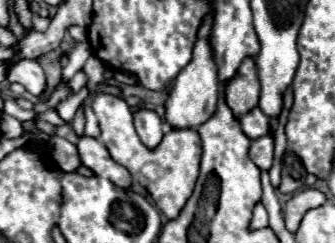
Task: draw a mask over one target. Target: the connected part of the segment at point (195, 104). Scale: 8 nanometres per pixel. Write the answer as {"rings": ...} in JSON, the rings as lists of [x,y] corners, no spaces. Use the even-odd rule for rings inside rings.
{"rings":[[[211,16],[205,18],[203,26],[199,28],[199,40],[193,50],[193,60],[183,68],[165,100],[165,122],[171,128],[185,130],[185,128],[199,128],[215,114],[215,100],[219,96],[219,80],[215,76],[215,64],[211,64],[211,48],[207,48],[207,32],[211,32]]]}

